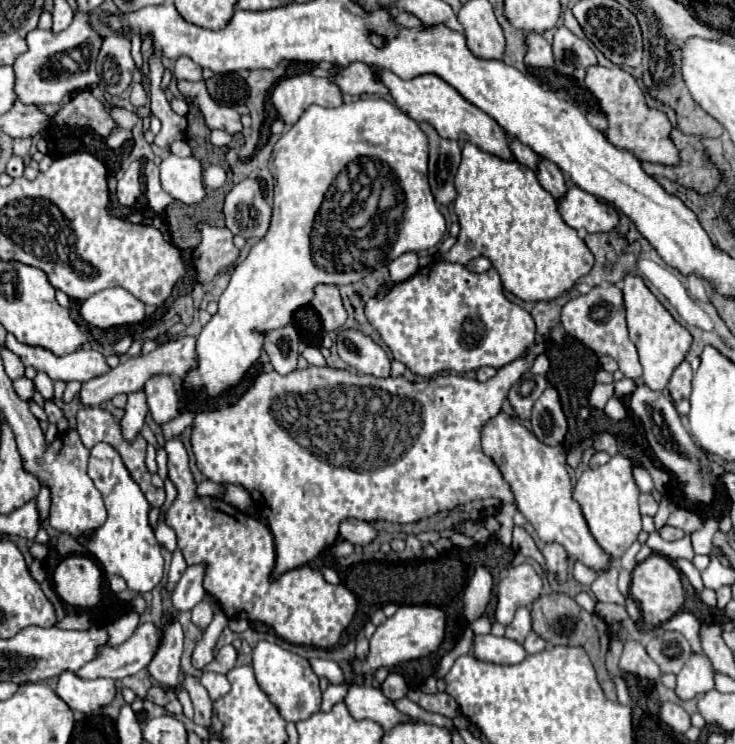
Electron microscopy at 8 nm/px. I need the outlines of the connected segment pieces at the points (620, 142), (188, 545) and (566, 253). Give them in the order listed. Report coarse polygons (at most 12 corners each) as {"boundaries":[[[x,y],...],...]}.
{"boundaries":[[[619,66],[587,68],[605,136],[643,162],[679,164],[667,114]],[[169,440],[167,512],[187,564],[229,620],[333,646],[357,610],[309,566],[273,576],[263,522],[197,498]],[[463,146],[447,262],[555,300],[593,268],[535,172]]]}

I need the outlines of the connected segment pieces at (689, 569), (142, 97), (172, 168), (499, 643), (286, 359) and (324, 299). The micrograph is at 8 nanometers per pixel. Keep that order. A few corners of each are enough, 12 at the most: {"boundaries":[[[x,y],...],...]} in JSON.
{"boundaries":[[[677,558],[677,568],[695,580],[695,590],[703,590],[699,570],[683,558]],[[139,82],[131,88],[131,102],[135,108],[147,104],[147,92]],[[171,154],[161,162],[161,186],[187,206],[203,202],[199,160]],[[493,634],[473,638],[473,654],[493,664],[519,664],[523,644]],[[293,326],[265,332],[263,352],[279,374],[297,368]],[[317,286],[311,305],[325,330],[347,320],[337,286]]]}

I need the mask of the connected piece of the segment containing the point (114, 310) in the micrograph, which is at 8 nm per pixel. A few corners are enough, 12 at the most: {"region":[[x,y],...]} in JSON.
{"region":[[115,286],[83,300],[87,324],[141,322],[145,304]]}

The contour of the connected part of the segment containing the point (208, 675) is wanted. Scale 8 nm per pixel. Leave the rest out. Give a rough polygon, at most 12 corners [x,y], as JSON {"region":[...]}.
{"region":[[203,672],[201,684],[211,700],[225,696],[231,688],[227,676]]}

